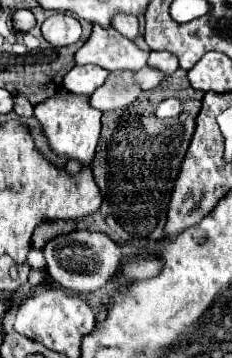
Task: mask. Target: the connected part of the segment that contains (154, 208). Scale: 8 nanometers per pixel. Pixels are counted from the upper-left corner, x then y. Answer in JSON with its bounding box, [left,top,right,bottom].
[33,69,205,253]

